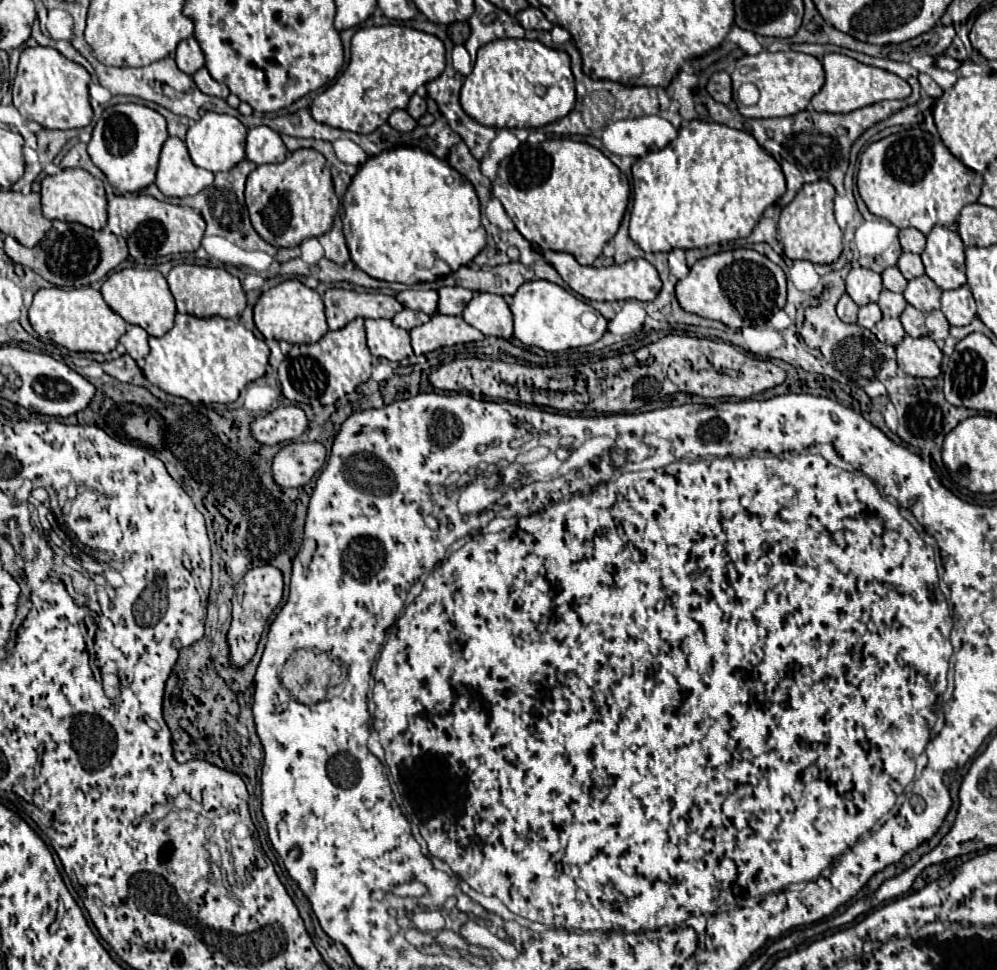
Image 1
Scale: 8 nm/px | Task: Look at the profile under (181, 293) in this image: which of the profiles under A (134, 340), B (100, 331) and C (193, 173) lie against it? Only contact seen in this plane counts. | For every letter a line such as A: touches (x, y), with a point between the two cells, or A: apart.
A: apart
B: apart
C: apart

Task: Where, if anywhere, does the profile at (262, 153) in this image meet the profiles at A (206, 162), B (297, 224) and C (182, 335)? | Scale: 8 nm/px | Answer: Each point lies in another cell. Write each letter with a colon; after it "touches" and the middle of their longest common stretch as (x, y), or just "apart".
A: touches (245, 143)
B: touches (275, 162)
C: apart

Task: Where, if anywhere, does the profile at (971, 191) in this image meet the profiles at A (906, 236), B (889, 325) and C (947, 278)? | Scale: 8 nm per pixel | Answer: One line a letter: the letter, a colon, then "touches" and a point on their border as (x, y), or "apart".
A: touches (914, 228)
B: apart
C: touches (938, 225)

